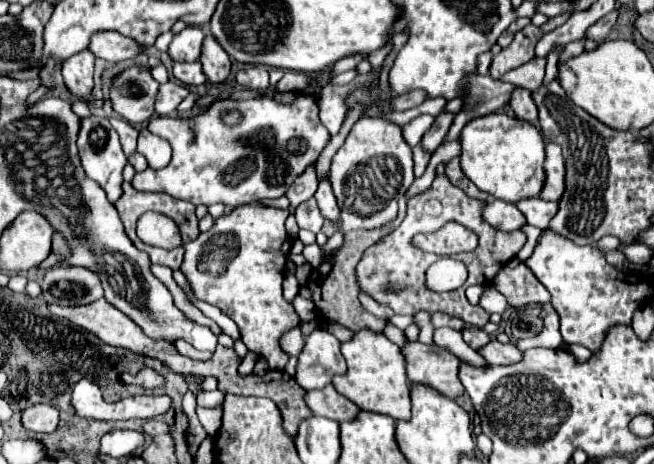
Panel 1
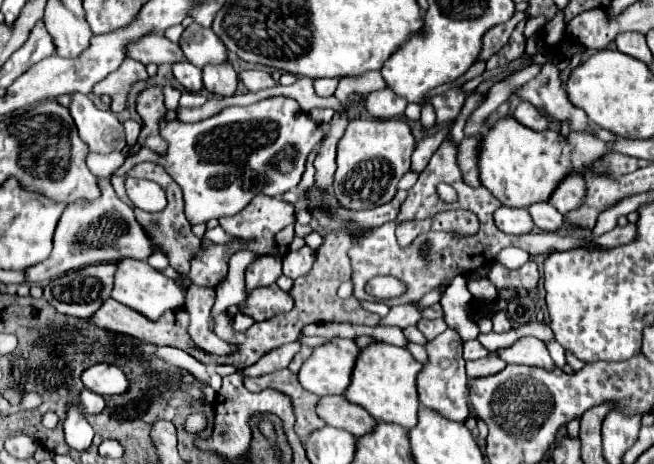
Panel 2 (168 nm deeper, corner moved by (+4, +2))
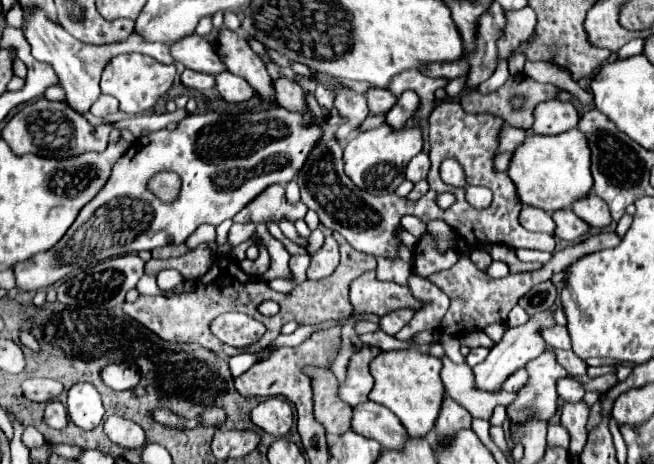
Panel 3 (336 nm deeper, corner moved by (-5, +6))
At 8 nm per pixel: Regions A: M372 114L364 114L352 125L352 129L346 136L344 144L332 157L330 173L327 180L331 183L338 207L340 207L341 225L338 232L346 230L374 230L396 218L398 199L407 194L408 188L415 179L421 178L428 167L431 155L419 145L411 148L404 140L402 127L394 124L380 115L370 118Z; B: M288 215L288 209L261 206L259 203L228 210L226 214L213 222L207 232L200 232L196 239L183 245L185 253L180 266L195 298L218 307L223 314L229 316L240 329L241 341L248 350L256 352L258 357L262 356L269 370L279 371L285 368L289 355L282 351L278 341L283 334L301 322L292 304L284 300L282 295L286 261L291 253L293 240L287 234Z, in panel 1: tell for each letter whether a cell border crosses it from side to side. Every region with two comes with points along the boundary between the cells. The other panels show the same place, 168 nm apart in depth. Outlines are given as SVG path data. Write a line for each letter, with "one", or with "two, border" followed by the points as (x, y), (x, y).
A: two, border (411, 148), (413, 175), (415, 178)
B: one

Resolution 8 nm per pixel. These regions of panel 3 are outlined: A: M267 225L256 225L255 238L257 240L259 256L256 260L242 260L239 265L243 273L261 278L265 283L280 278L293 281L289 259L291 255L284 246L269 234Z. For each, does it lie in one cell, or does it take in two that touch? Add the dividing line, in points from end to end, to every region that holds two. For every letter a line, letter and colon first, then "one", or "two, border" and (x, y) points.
A: two, border (257, 242), (259, 241), (265, 246), (270, 258), (270, 264), (261, 278)

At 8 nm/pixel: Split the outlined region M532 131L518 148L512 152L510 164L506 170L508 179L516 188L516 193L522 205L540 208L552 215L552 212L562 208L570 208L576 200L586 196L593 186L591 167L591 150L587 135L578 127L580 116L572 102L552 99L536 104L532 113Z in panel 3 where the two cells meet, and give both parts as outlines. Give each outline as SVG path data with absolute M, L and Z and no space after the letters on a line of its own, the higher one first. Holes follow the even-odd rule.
M552 99L536 104L532 113L532 133L542 135L561 134L578 127L580 116L572 102Z
M575 127L557 135L542 135L528 132L523 143L512 152L512 158L506 174L515 186L522 205L540 208L540 210L544 210L549 215L552 215L552 212L556 210L570 208L570 204L573 204L573 202L590 192L594 184L590 167L591 150L589 149L587 135L579 127Z

